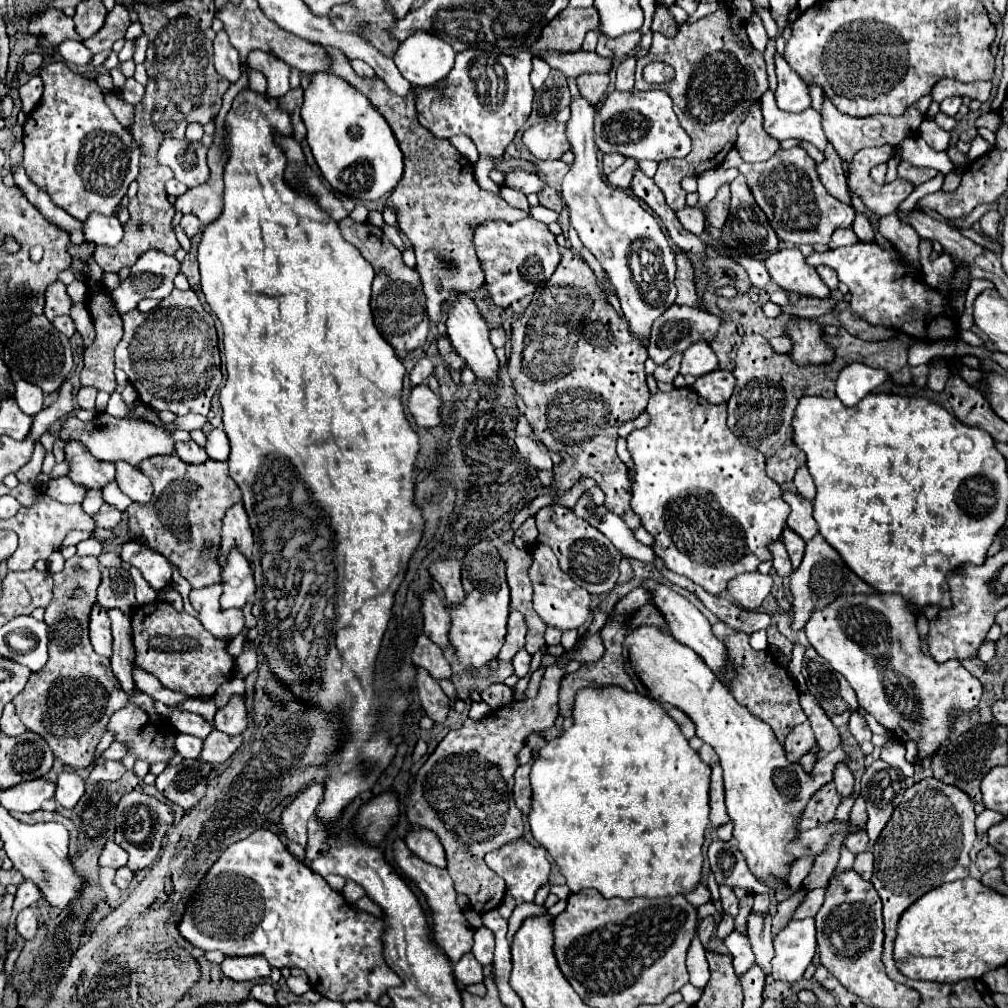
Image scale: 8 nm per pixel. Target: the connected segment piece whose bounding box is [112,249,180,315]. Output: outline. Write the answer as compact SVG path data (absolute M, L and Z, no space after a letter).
M146 251L144 255L140 255L140 259L132 265L132 273L120 283L120 287L116 287L112 291L112 299L116 303L116 309L120 315L136 309L138 301L146 299L146 297L152 297L152 299L164 299L172 293L174 289L174 277L178 275L180 271L180 263L174 255L164 255L162 251Z

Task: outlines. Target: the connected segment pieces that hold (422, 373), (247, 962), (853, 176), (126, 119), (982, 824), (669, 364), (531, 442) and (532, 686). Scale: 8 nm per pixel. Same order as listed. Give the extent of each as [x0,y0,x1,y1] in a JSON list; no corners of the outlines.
[[410,357,434,385],[222,957,270,981],[848,147,914,217],[104,91,134,129],[976,809,1004,835],[654,353,682,381],[516,435,554,469],[521,669,545,700]]

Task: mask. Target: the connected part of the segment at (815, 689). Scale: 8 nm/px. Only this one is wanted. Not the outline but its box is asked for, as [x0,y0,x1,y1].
[802,647,858,717]

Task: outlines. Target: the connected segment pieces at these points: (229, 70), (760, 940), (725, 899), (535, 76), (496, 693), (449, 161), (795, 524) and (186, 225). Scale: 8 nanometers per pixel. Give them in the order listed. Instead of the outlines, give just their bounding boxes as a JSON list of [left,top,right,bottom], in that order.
[[214,31,242,83],[747,911,774,975],[720,885,738,917],[530,57,550,89],[482,683,514,709],[328,47,528,323],[782,491,818,541],[180,213,200,237]]

